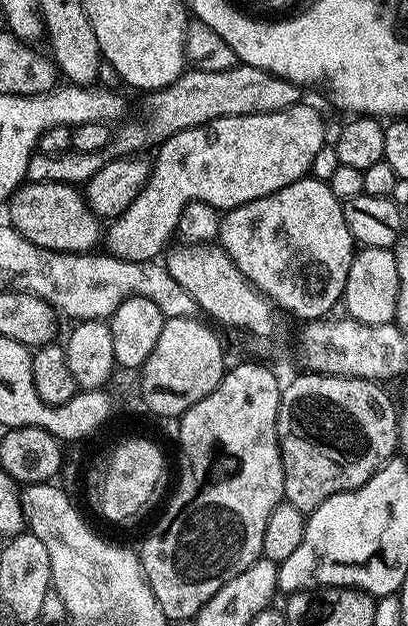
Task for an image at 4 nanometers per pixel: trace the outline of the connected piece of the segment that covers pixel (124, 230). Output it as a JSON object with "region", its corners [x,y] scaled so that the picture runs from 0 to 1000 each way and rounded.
{"region":[[[733,166],[664,182],[591,182],[534,188],[502,203],[478,201],[471,208],[446,208],[407,222],[385,235],[387,248],[373,252],[368,286],[358,289],[355,300],[338,308],[333,319],[324,319],[324,326],[314,326],[314,332],[292,348],[267,356],[270,369],[262,374],[257,369],[255,374],[257,398],[294,415],[380,417],[409,398],[407,385],[414,383],[417,372],[424,375],[434,369],[441,339],[451,339],[466,323],[507,323],[534,337],[551,339],[588,326],[637,319],[752,283],[765,254],[789,233],[801,232],[804,220],[799,195],[789,190],[787,179],[770,169],[750,168]]]}

